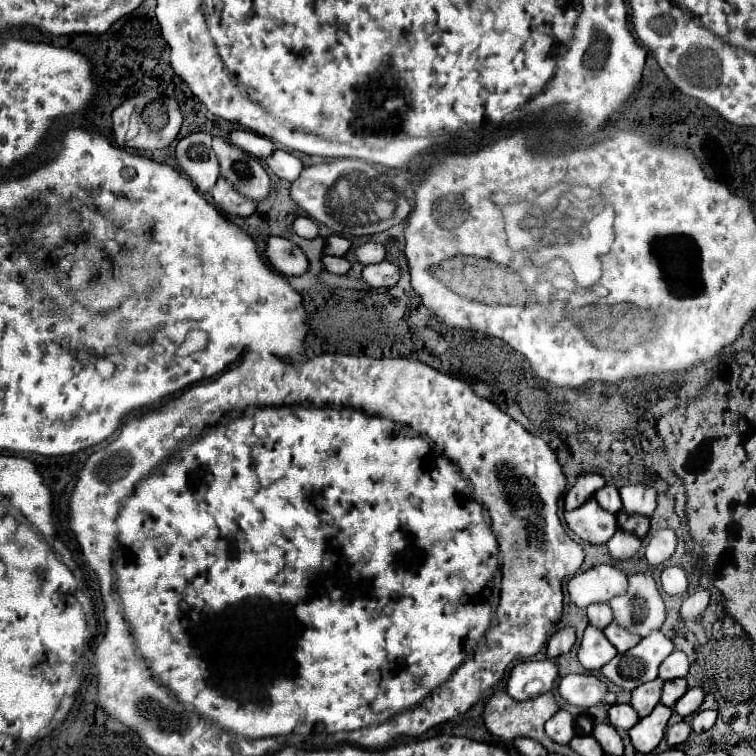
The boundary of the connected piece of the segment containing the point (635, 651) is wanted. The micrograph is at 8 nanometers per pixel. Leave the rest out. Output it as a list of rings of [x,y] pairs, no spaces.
[[[653,631],[649,637],[641,639],[639,645],[629,649],[629,653],[615,655],[601,673],[617,687],[633,691],[635,687],[657,679],[661,661],[671,655],[673,649],[673,643],[661,631]]]

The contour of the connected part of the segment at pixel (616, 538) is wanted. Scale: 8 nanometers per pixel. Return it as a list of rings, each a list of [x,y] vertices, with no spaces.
[[[617,529],[617,533],[609,539],[607,547],[609,547],[611,559],[615,559],[615,561],[627,561],[627,559],[631,559],[639,551],[641,539],[633,537],[633,535],[629,535],[629,533],[621,531],[621,529]]]

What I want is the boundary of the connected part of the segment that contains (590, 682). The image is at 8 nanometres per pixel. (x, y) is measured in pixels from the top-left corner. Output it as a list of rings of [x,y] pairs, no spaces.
[[[565,675],[559,683],[559,695],[569,705],[577,707],[615,703],[615,693],[611,693],[607,685],[593,675]]]

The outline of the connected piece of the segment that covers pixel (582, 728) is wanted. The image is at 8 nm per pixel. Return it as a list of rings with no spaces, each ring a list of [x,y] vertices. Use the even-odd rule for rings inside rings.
[[[587,713],[579,715],[575,719],[575,733],[577,735],[591,735],[591,731],[593,731],[593,719],[591,719],[591,715],[587,715]]]

